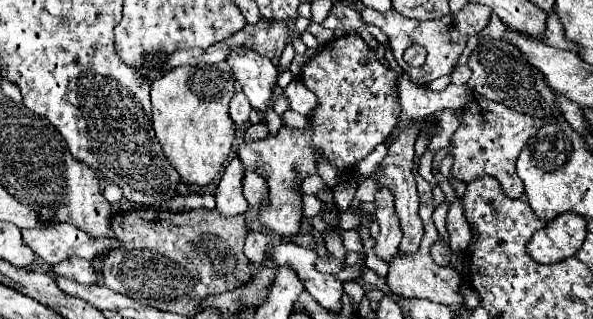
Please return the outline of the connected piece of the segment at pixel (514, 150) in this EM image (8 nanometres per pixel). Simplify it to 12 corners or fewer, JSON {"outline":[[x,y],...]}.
{"outline":[[475,95],[451,137],[451,175],[479,165],[519,199],[515,161],[551,117],[529,117]]}

